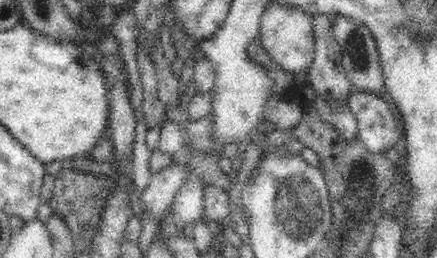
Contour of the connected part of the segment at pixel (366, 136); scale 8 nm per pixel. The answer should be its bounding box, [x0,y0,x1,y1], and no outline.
[346,88,400,152]

